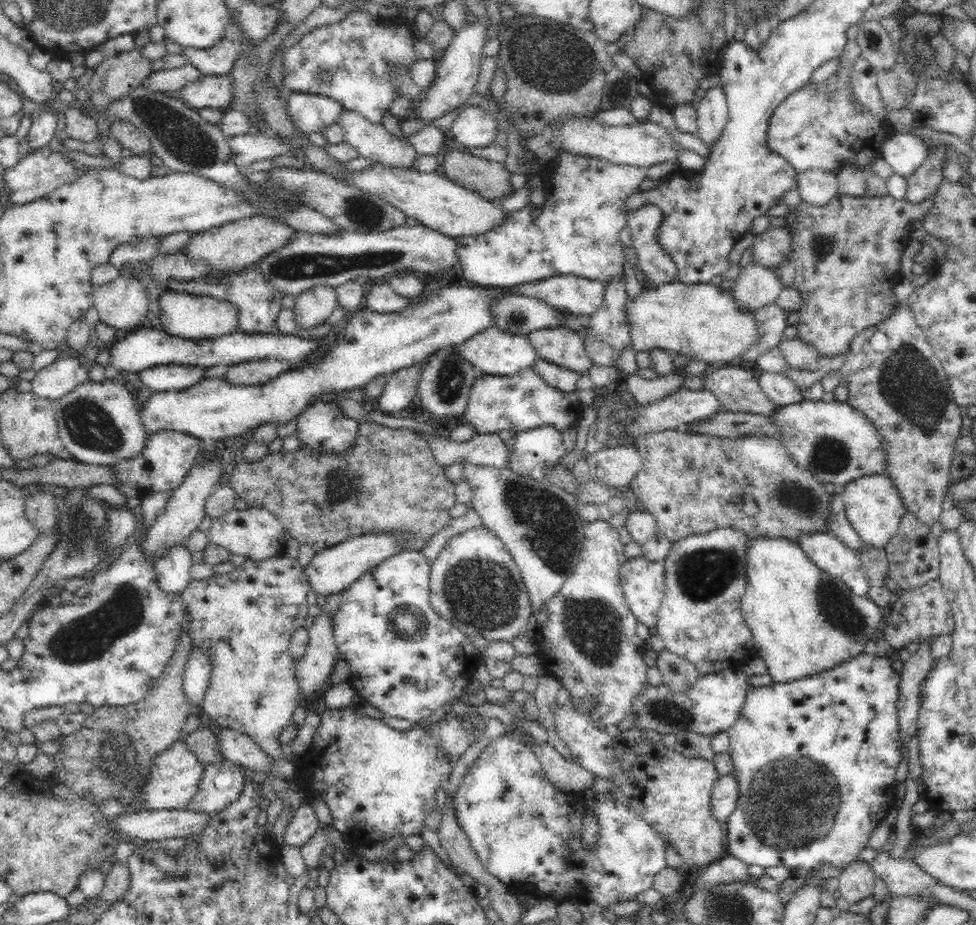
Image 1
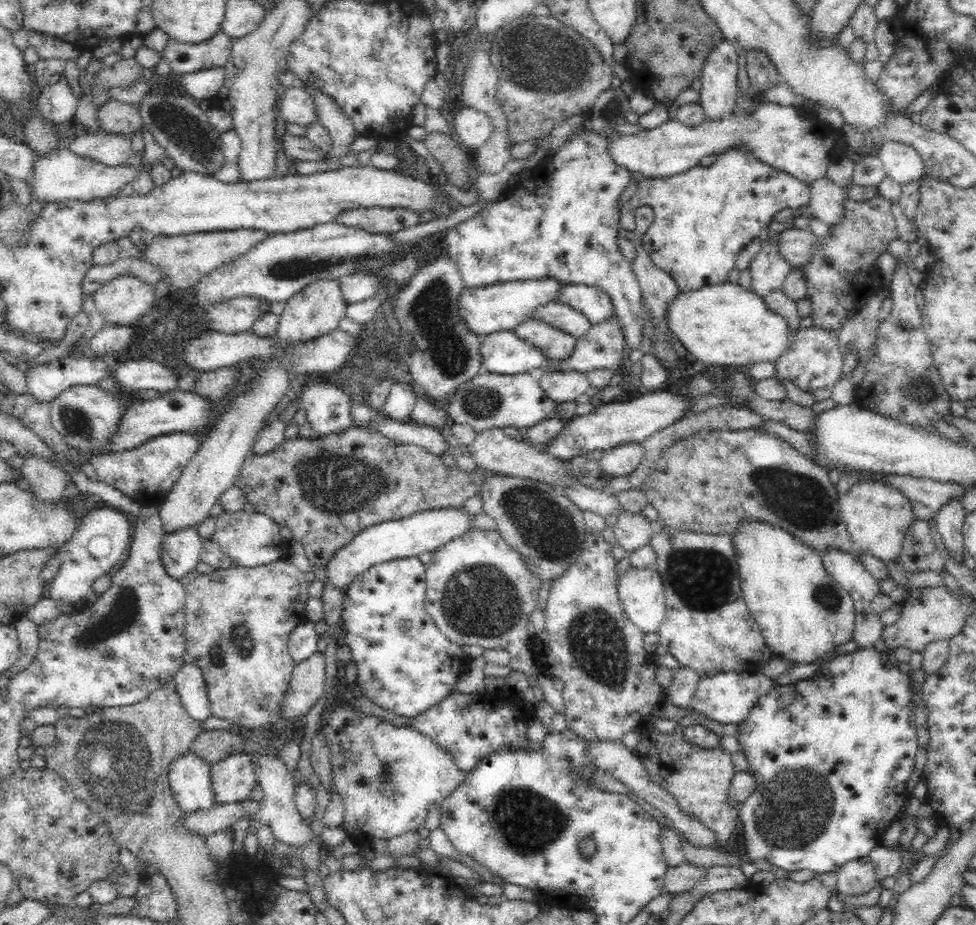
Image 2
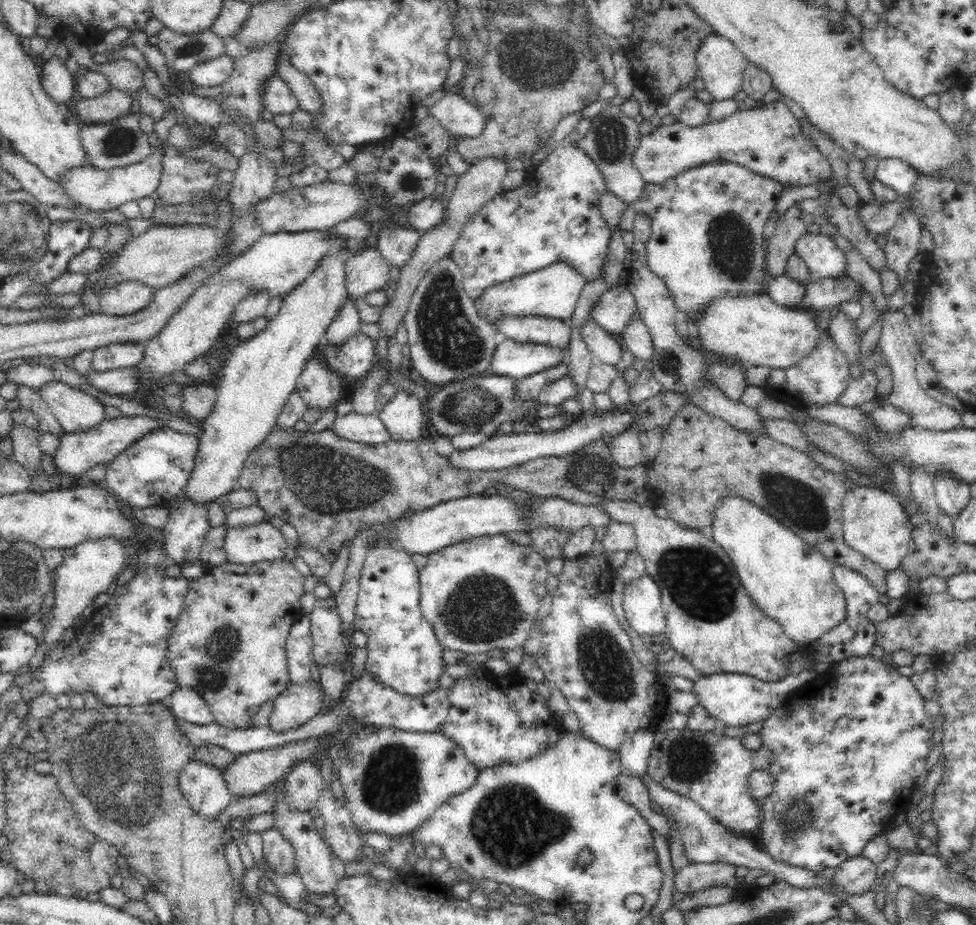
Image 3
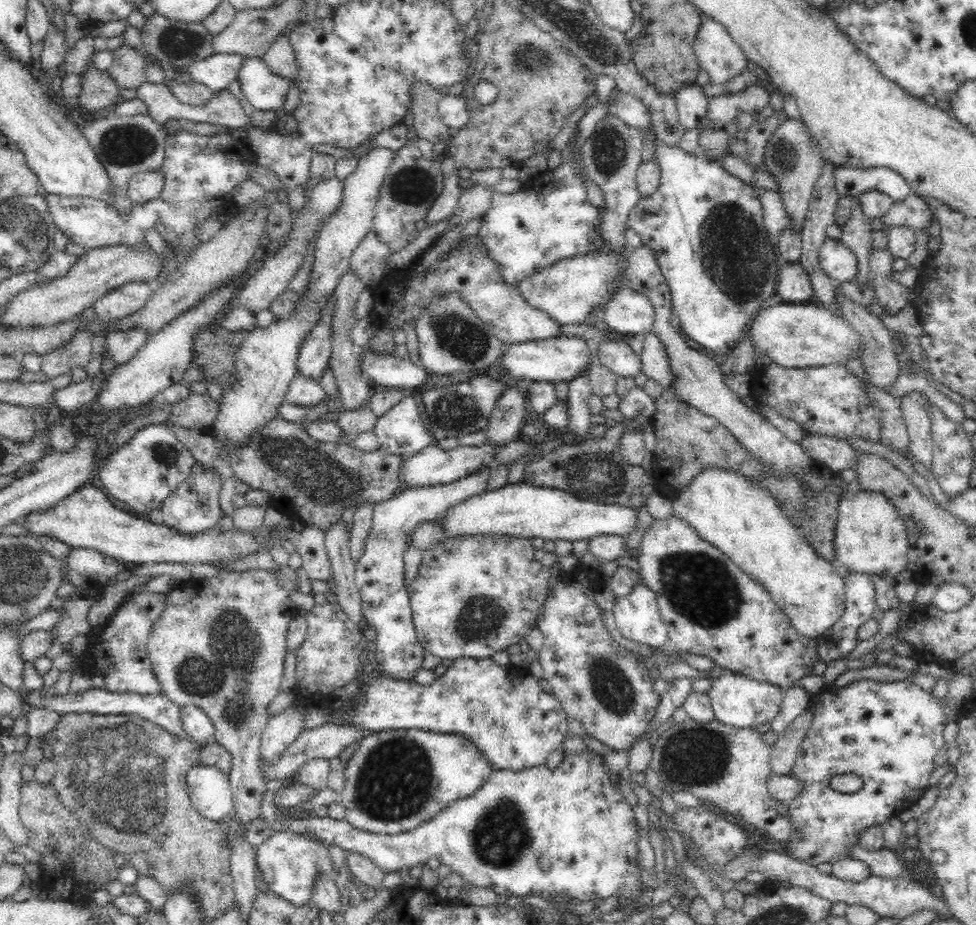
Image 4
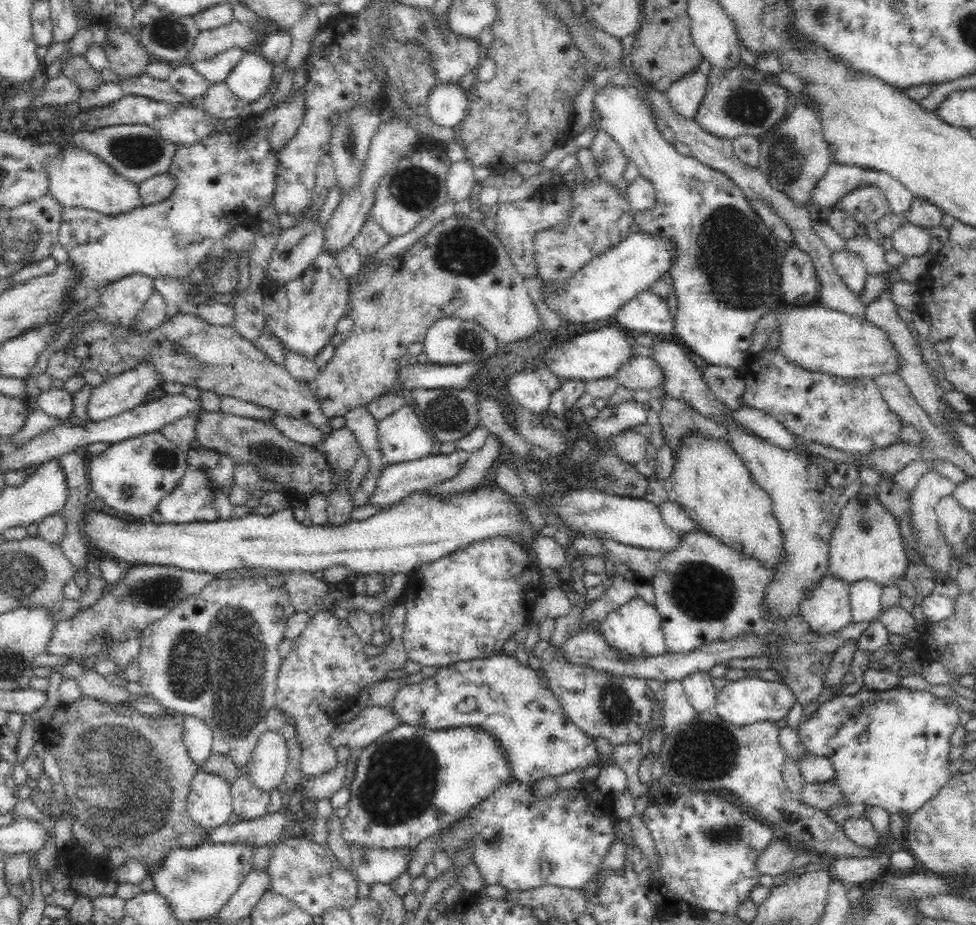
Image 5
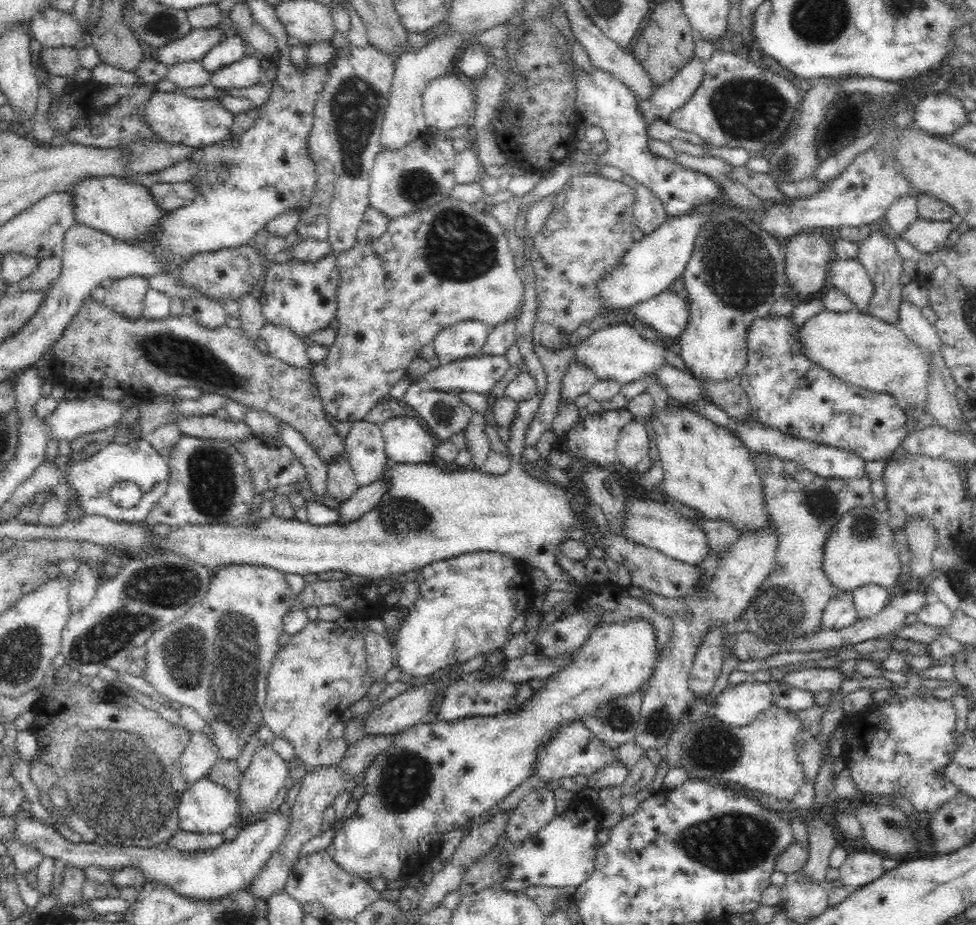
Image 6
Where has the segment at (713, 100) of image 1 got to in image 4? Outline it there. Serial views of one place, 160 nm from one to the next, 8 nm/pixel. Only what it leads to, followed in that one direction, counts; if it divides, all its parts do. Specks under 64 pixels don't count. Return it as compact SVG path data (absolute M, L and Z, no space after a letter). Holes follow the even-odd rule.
M701 13L700 28L698 28L698 34L695 37L696 40L693 44L695 55L701 64L701 68L708 72L711 82L724 84L724 82L728 82L736 74L740 74L742 70L747 68L748 59L745 52L742 52L726 27L716 22L711 16Z

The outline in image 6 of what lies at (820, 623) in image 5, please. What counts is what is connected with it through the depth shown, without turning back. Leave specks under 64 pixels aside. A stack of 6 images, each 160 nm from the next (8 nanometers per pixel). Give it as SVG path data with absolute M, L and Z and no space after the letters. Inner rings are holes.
M836 591L822 614L821 626L824 629L840 630L860 619L853 603L853 593L850 591Z

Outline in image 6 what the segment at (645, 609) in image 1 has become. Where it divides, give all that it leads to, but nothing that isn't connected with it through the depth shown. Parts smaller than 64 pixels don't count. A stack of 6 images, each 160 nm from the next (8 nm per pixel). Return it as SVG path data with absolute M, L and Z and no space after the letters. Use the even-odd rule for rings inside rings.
M638 617L637 619L626 619L621 623L600 625L592 629L590 636L586 638L584 644L571 654L571 662L566 665L564 669L561 669L552 677L548 677L539 682L538 687L534 689L533 696L530 696L530 699L522 707L516 708L514 711L494 714L493 716L466 717L455 722L427 720L405 729L402 734L398 736L398 740L394 742L394 746L390 746L386 752L378 755L365 768L365 772L361 776L361 778L363 778L363 784L365 784L365 794L360 798L358 810L355 815L352 815L343 822L342 829L335 834L328 848L326 848L328 853L330 853L330 857L332 857L332 861L334 861L334 864L338 865L338 867L342 868L342 871L346 871L350 873L350 875L356 875L368 881L368 884L376 877L386 879L386 884L389 884L394 880L407 880L419 874L424 874L424 869L428 869L428 863L433 860L439 852L441 838L444 833L470 824L472 819L478 819L482 817L483 814L490 813L491 809L494 809L497 805L500 805L511 792L514 792L522 782L533 775L537 754L540 750L544 750L546 744L550 744L550 742L554 740L554 736L556 736L564 726L568 726L570 722L574 721L583 722L586 717L598 716L598 712L600 712L602 706L606 706L606 704L612 702L612 700L618 700L620 696L630 696L630 694L639 691L641 684L648 681L655 670L657 662L656 654L654 627L650 627L648 620Z

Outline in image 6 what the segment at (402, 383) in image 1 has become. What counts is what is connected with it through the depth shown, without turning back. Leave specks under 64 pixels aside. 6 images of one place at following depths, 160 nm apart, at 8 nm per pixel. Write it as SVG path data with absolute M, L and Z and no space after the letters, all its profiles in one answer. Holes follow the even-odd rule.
M394 417L380 427L387 458L396 463L431 463L438 441L414 417Z

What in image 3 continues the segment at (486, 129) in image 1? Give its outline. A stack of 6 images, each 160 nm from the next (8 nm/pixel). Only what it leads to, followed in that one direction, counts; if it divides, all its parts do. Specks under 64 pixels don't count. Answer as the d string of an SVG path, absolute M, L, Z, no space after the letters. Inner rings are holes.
M448 93L430 108L430 113L453 138L478 136L485 126L478 105L468 102L459 93Z

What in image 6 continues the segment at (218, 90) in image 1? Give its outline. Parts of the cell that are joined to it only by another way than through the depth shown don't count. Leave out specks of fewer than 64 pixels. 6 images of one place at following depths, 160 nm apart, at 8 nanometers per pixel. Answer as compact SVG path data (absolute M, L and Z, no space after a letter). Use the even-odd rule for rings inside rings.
M229 33L224 40L214 44L200 62L202 66L210 73L216 72L218 68L228 66L233 62L238 62L246 56L246 45L243 40L233 33Z

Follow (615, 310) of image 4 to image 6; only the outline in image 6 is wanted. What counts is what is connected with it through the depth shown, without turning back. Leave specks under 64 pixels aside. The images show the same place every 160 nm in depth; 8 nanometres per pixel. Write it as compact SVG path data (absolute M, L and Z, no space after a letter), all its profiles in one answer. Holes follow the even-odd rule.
M664 290L633 307L637 319L668 337L680 337L690 322L689 298Z

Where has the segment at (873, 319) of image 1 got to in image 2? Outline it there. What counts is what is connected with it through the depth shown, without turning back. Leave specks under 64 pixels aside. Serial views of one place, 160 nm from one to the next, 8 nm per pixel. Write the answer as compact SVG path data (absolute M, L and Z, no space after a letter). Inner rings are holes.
M881 196L862 202L847 199L842 224L831 228L832 234L819 240L814 260L802 268L808 279L806 296L811 299L814 326L839 332L841 321L852 319L866 299L885 286L876 259L887 252L891 240L899 238L890 203Z

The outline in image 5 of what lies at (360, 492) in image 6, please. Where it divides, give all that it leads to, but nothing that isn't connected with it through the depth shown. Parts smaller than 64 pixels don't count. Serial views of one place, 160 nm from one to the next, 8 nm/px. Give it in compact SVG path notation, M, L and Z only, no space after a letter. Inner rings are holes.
M459 448L450 454L431 454L430 456L402 464L386 465L366 505L384 508L394 504L394 502L398 502L398 500L404 498L404 496L416 492L416 490L426 490L426 488L437 487L444 481L449 481L451 478L456 477L468 459L469 453Z

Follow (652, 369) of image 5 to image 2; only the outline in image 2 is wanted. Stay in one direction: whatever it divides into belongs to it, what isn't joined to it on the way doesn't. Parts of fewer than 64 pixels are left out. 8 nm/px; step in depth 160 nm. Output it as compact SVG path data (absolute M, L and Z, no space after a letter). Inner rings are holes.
M558 301L545 304L535 313L532 319L542 320L574 336L576 340L586 338L586 334L590 334L592 330L592 324L582 312Z

